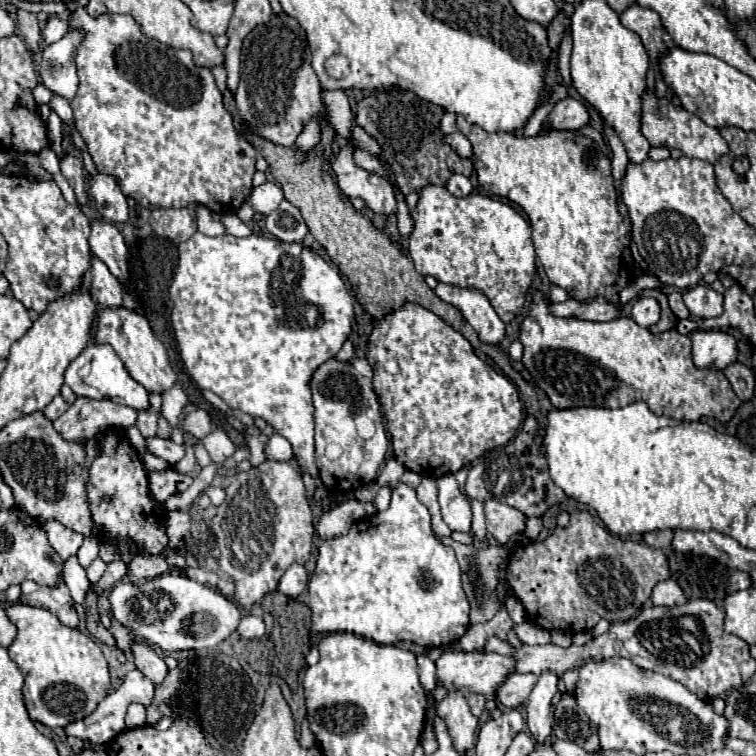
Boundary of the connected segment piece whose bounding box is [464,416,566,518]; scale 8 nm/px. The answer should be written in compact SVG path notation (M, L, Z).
M526 416L516 438L512 438L504 446L498 446L498 448L486 452L476 462L472 462L466 484L464 484L466 494L480 502L498 500L498 502L510 504L528 518L544 516L550 506L564 502L566 494L562 488L558 488L552 482L552 478L548 474L548 464L546 464L546 452L540 452L542 446L534 438L536 430L538 430L536 418Z

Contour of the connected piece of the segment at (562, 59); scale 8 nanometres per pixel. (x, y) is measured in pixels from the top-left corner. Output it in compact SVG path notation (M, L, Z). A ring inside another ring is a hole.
M569 28L562 39L559 55L558 55L558 64L557 68L563 78L563 80L572 85L572 79L570 75L570 56L572 52L572 37L571 37L571 29Z

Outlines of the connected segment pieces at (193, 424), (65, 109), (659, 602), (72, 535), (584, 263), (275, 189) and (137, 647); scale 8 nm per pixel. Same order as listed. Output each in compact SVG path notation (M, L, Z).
M194 410L192 414L186 416L182 428L184 428L186 432L190 432L190 434L194 434L196 438L202 440L202 438L204 438L206 434L210 434L210 430L212 430L208 412L206 412L206 410Z
M54 96L50 102L48 102L48 106L60 116L60 120L64 122L64 124L68 124L70 128L74 126L74 116L72 116L72 108L70 108L70 102L66 100L66 98L62 98L62 96Z
M674 580L658 582L652 590L652 604L654 606L670 606L672 608L672 606L682 606L686 602L688 602L686 594L682 594L682 588Z
M54 520L44 522L42 530L46 532L50 546L60 554L62 560L66 560L68 556L76 554L78 548L82 546L82 542L84 542L82 534L78 534L78 532L66 528L66 526L62 526L60 522L54 522Z
M460 114L456 116L458 130L470 140L474 148L474 168L480 186L494 194L512 200L528 214L532 226L532 244L552 284L570 292L576 300L590 300L604 296L616 302L618 292L632 284L634 266L630 254L630 234L616 208L616 190L612 172L608 170L610 156L606 142L598 130L590 124L580 130L540 130L536 136L520 136L514 132L486 132L476 124L466 122Z
M264 182L254 188L252 196L248 198L248 204L254 208L258 214L270 214L278 208L278 204L284 200L284 192L276 182Z
M134 640L130 644L130 652L134 656L134 662L136 666L144 672L146 678L150 678L154 684L160 684L168 672L164 660L152 650L150 644L142 642L142 640Z

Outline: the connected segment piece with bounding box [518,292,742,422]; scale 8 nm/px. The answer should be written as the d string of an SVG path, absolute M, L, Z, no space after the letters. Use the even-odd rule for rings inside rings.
M542 292L532 294L530 310L518 328L518 340L524 346L522 364L532 374L534 382L546 392L554 408L622 408L630 402L646 402L648 408L658 416L668 416L676 420L698 420L700 416L712 416L726 422L742 404L740 398L734 394L730 382L726 382L722 370L698 370L694 366L690 336L682 336L676 330L652 334L648 328L640 328L628 316L620 316L610 322L558 318L550 314L550 306L552 302Z

